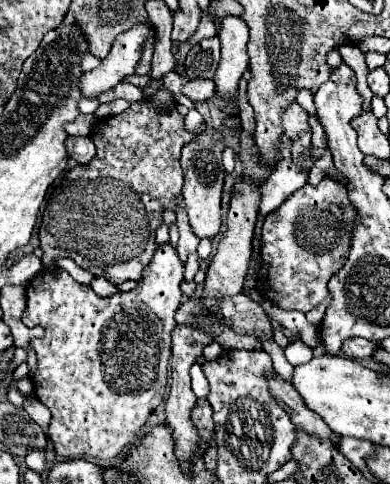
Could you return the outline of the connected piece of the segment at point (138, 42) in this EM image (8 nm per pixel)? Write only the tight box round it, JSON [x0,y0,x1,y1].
[79,23,149,99]

